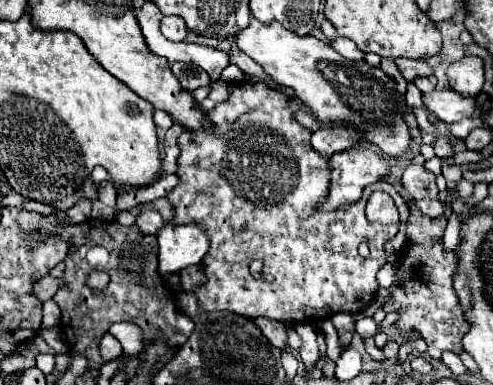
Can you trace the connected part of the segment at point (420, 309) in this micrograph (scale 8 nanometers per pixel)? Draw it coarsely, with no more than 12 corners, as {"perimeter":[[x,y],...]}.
{"perimeter":[[408,201],[406,243],[386,313],[426,353],[464,351],[470,329],[444,251],[446,215]]}

